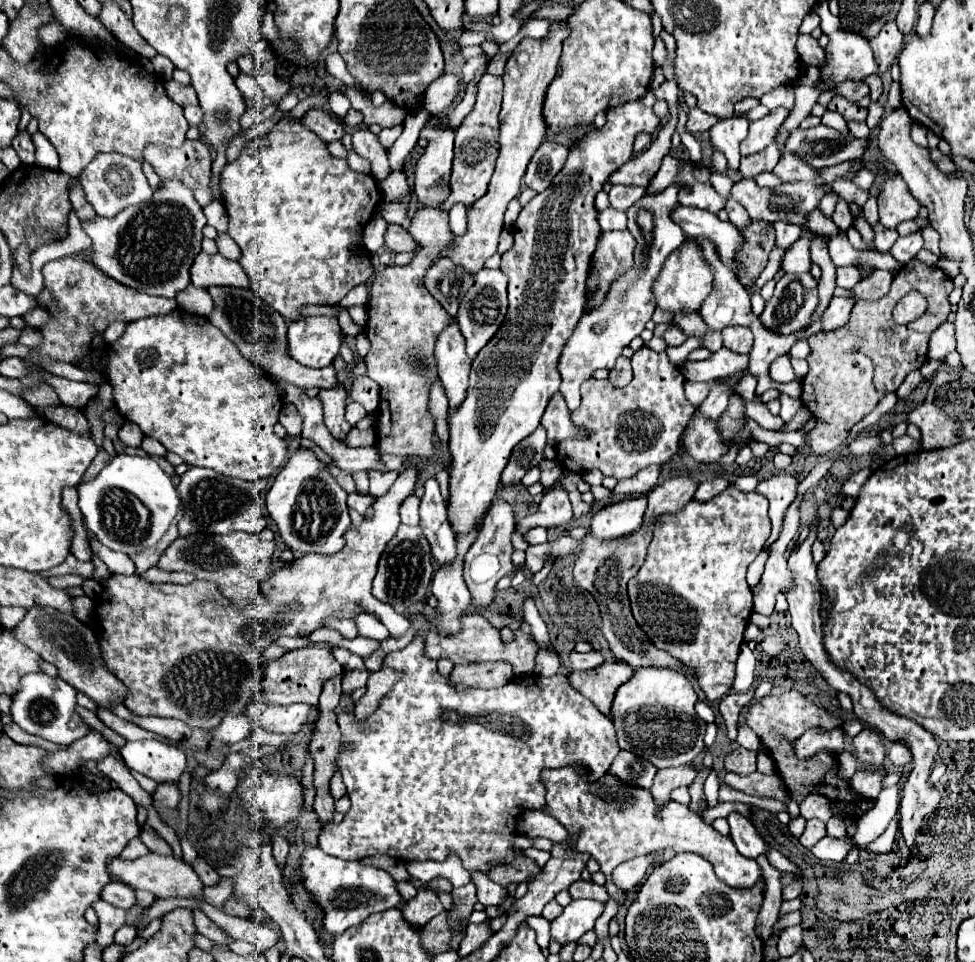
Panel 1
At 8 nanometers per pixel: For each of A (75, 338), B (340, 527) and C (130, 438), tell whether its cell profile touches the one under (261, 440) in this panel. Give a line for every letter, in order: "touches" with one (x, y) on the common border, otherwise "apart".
A: touches (154, 315)
B: touches (276, 471)
C: touches (137, 425)

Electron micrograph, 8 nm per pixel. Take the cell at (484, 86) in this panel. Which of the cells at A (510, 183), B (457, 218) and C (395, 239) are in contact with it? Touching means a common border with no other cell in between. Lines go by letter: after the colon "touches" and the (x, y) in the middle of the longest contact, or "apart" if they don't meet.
A: touches (498, 144)
B: touches (456, 203)
C: apart

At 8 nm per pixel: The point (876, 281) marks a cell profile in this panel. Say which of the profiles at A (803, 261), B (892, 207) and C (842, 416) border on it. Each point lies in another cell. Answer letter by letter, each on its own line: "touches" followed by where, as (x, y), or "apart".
A: apart
B: apart
C: touches (880, 297)

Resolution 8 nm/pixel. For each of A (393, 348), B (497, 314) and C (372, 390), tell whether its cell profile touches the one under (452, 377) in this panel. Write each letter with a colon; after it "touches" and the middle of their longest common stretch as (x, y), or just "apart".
A: touches (434, 346)
B: touches (462, 338)
C: apart

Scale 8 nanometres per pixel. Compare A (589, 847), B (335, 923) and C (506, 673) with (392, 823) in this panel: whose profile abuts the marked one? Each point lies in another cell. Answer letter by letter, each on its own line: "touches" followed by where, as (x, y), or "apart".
A: touches (562, 767)
B: touches (336, 855)
C: touches (494, 687)

